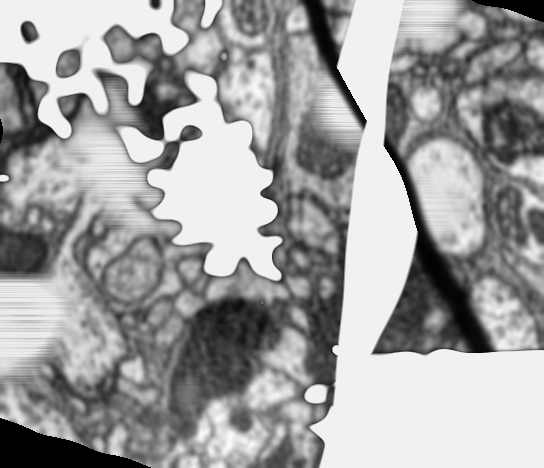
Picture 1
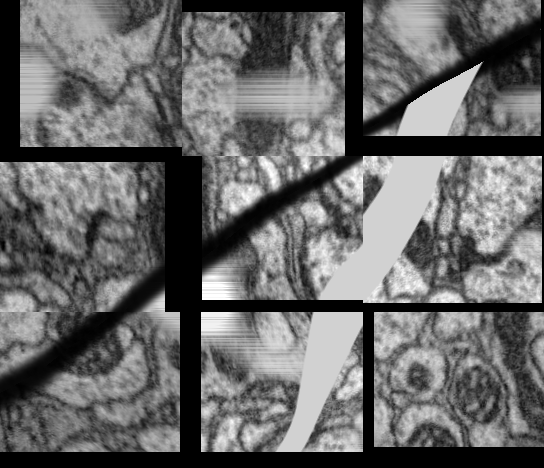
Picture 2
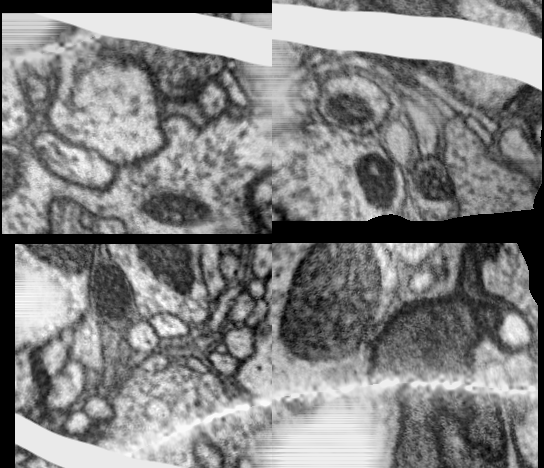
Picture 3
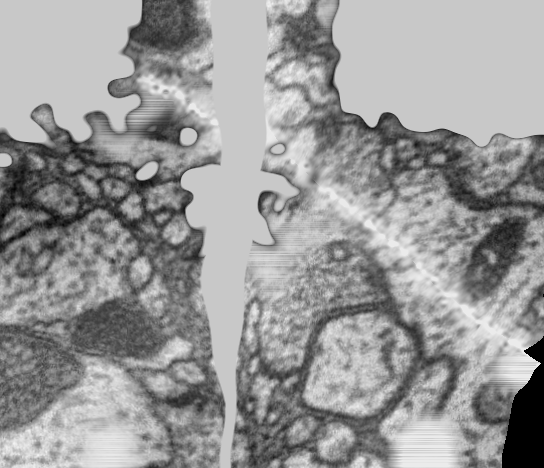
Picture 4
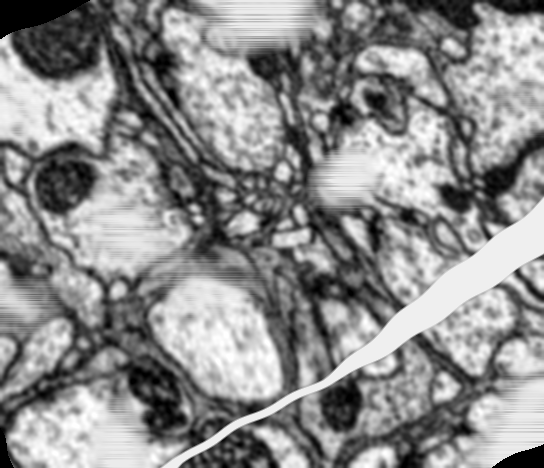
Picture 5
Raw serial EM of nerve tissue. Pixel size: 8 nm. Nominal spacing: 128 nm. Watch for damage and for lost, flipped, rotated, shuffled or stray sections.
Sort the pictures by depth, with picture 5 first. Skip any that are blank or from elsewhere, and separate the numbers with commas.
5, 2, 1, 4, 3

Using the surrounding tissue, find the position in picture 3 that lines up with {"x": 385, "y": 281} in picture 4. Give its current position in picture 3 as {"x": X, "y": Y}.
{"x": 180, "y": 113}

